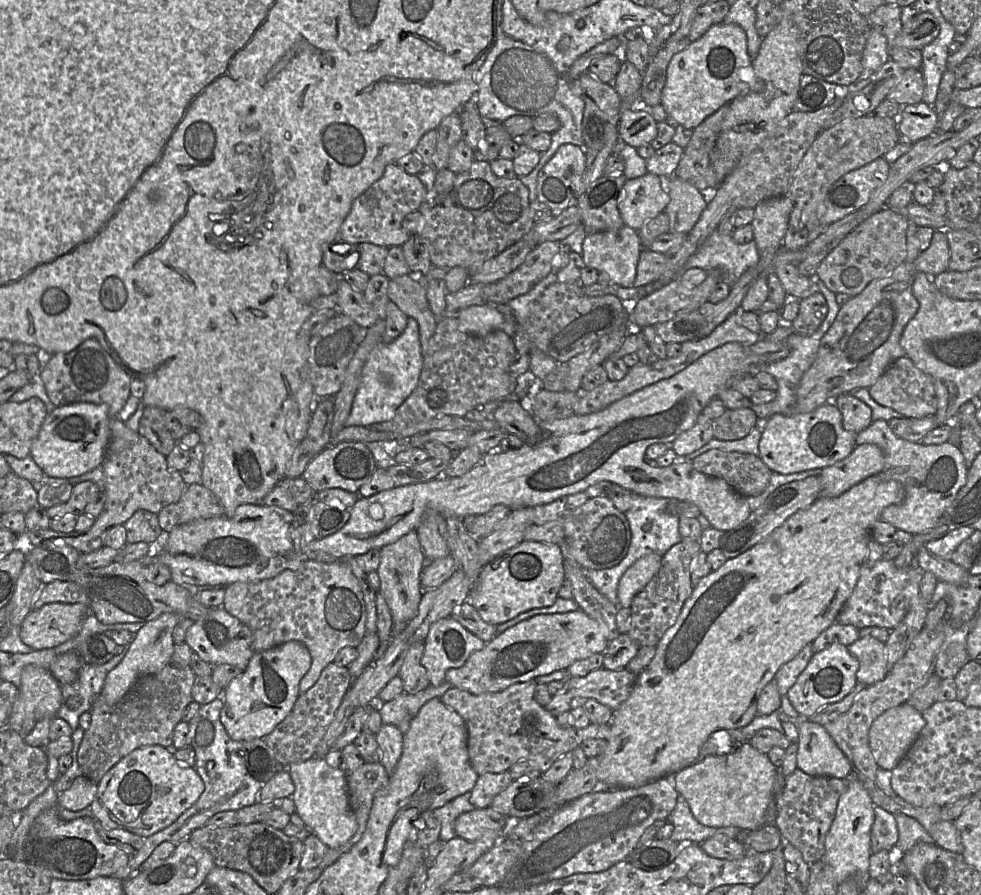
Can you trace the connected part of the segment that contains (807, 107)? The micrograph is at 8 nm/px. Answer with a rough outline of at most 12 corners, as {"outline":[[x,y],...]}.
{"outline":[[803,73],[794,110],[812,112],[836,98],[837,84]]}

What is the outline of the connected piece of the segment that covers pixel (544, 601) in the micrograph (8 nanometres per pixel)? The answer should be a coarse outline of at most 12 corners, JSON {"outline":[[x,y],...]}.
{"outline":[[522,541],[483,567],[467,601],[498,626],[552,606],[562,546]]}

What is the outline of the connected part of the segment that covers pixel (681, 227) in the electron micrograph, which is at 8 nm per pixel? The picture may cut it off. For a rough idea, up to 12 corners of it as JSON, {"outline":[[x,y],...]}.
{"outline":[[676,176],[667,179],[669,232],[689,233],[705,196]]}

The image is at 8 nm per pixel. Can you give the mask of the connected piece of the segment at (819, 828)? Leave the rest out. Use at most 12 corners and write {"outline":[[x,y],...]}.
{"outline":[[799,768],[775,797],[774,825],[807,864],[825,838],[847,780]]}

